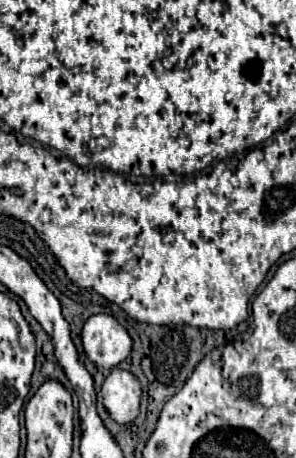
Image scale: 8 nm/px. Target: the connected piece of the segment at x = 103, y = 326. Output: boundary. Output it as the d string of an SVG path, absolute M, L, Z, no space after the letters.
M110 314L90 316L82 328L82 344L88 358L102 368L114 368L132 352L128 330Z

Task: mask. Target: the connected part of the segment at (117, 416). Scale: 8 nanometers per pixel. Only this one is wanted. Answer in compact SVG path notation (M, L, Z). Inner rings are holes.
M114 368L102 386L102 398L110 416L120 424L128 424L140 412L142 388L132 372Z

